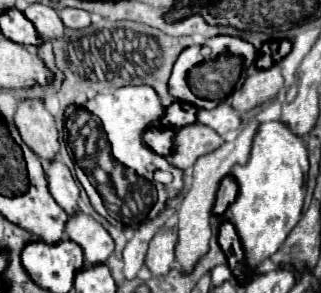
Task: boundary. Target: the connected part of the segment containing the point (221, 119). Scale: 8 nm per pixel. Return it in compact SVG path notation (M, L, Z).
M220 102L216 108L212 110L198 110L196 114L196 122L212 128L212 130L218 130L218 128L228 128L228 124L232 120L238 120L238 114L230 108L228 102Z

